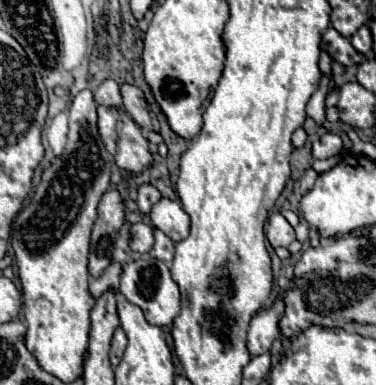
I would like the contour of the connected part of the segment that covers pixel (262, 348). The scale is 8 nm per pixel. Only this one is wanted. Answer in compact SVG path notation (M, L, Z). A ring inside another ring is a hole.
M276 299L268 309L262 309L258 315L254 315L246 337L248 353L252 357L268 353L268 349L272 347L272 341L278 339L278 321L282 313L284 313L284 303Z

